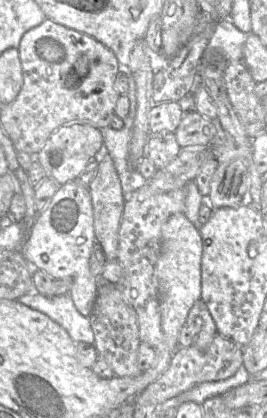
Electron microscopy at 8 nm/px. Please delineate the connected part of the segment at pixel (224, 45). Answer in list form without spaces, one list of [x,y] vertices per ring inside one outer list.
[[[229,18],[223,19],[214,27],[208,46],[220,50],[228,62],[242,61],[242,49],[246,41],[246,33],[238,30]]]

